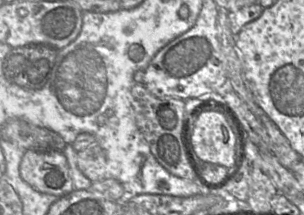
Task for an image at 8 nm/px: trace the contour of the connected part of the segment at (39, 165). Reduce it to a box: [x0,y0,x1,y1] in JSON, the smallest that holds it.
[19,150,75,197]

